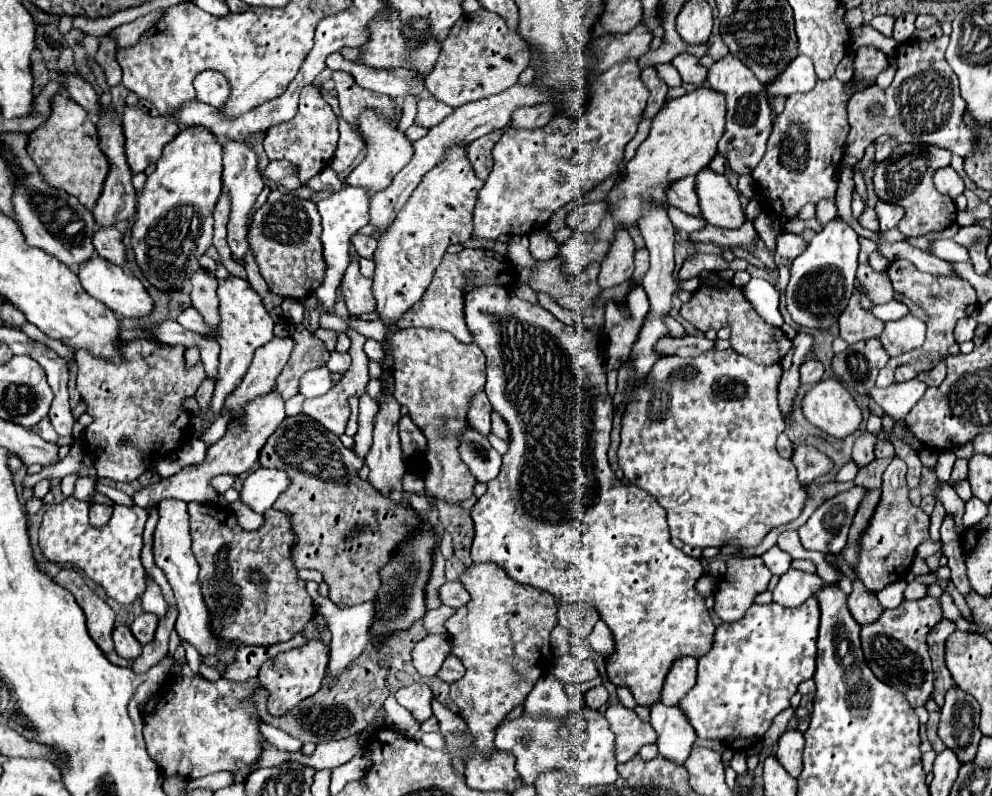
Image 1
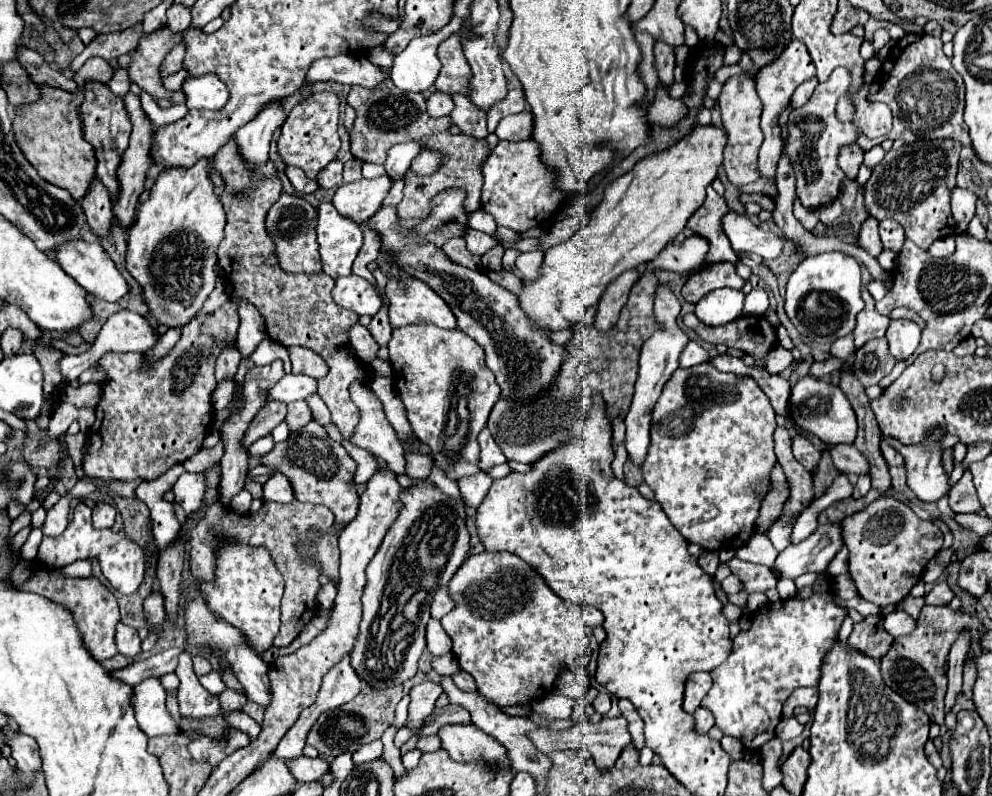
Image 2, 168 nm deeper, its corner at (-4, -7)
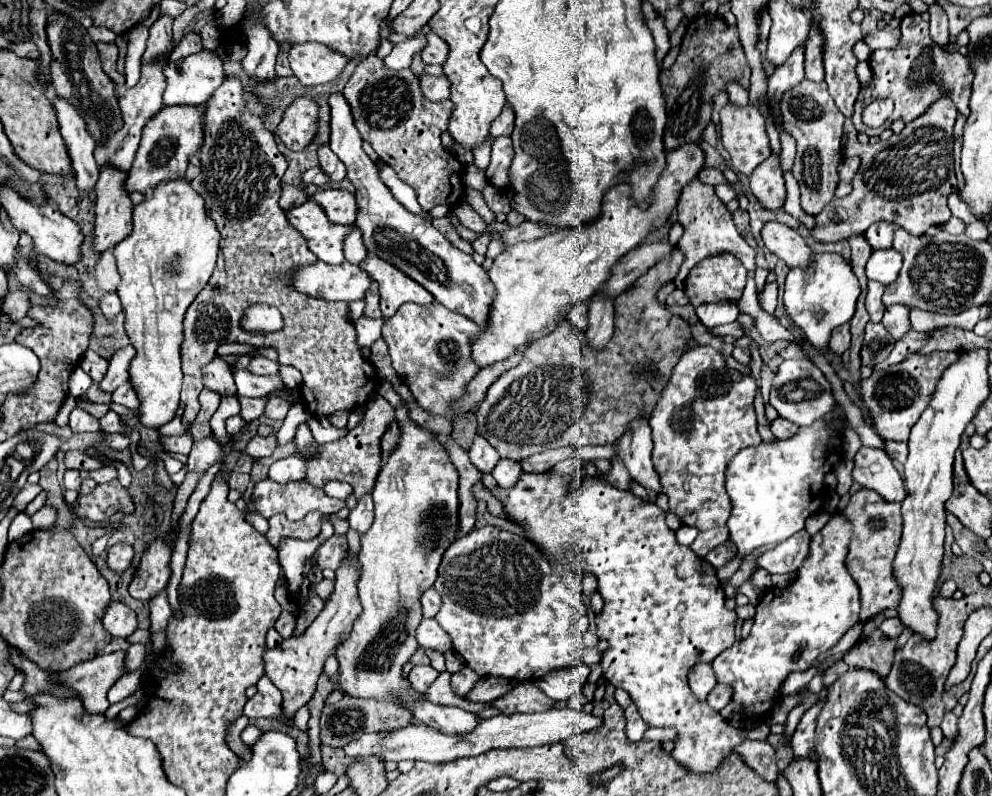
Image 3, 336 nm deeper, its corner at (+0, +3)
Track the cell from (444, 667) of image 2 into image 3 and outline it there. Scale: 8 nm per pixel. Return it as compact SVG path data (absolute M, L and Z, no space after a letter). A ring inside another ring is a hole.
M448 650L444 656L446 656L446 670L448 672L458 672L458 668L464 666L464 660L454 650Z

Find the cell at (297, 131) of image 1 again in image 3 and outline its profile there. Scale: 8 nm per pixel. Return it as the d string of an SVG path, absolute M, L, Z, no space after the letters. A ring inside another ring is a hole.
M296 98L294 104L286 110L284 120L278 124L274 134L282 140L282 144L290 150L304 150L308 148L310 140L316 132L318 120L318 106L312 98Z

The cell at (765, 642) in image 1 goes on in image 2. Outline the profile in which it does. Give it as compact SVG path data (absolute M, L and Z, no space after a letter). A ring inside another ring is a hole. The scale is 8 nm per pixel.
M818 586L816 594L810 600L788 598L778 600L774 604L766 604L760 610L756 610L754 618L750 620L750 628L740 630L740 634L732 638L730 658L726 658L726 662L710 670L714 684L700 706L714 714L714 726L720 728L724 736L738 738L746 752L760 750L770 738L774 738L774 728L782 718L782 706L788 700L788 696L796 688L818 686L822 658L826 650L832 646L844 616L846 610L832 602L832 592L830 588L824 590L824 586Z

